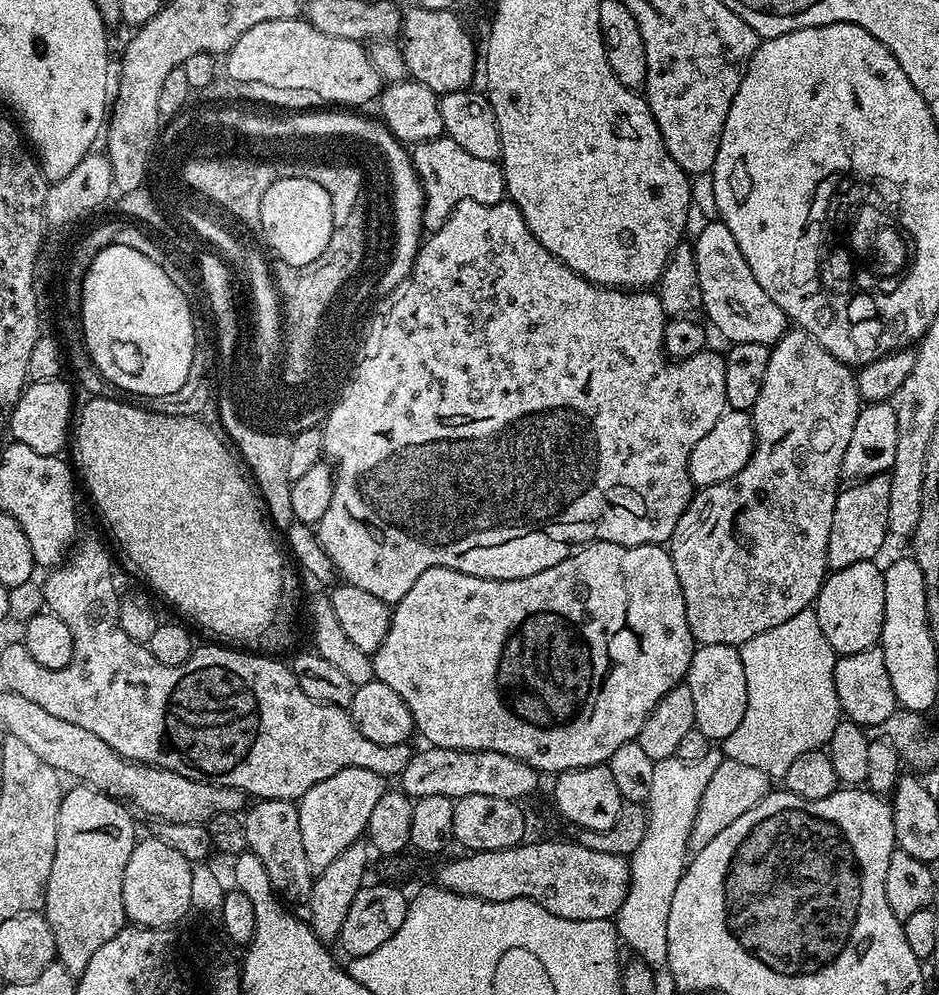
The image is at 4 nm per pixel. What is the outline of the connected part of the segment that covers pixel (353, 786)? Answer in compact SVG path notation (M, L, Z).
M347 768L330 774L318 782L298 801L298 826L302 830L302 847L306 850L306 862L314 870L330 866L346 846L365 835L370 813L378 798L386 791L385 777L374 774L374 770Z

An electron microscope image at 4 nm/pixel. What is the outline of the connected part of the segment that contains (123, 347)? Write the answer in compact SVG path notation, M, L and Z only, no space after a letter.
M117 242L108 248L101 250L96 257L93 258L92 265L86 269L84 273L84 282L81 286L81 306L79 318L81 326L84 330L84 344L88 347L90 358L94 362L94 366L98 369L109 385L121 388L124 392L133 392L136 396L144 396L143 398L155 398L157 396L175 396L182 390L182 386L189 380L192 374L192 359L197 356L195 346L195 328L192 321L191 307L188 305L187 298L178 290L178 286L170 280L163 263L159 259L153 258L151 255L142 253L137 247L133 247L127 242Z

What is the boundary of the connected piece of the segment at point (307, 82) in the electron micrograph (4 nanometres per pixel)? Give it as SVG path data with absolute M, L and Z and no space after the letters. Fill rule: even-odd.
M297 18L294 20L279 20L278 22L258 22L258 26L250 26L250 30L246 30L246 34L242 34L242 38L238 38L238 42L234 42L234 46L226 53L228 60L228 76L232 80L237 80L240 84L257 84L260 88L273 88L276 92L293 92L294 95L304 95L305 105L316 106L321 100L324 106L348 106L344 104L368 104L377 99L382 91L382 81L378 70L374 70L374 66L368 57L368 48L359 40L351 40L350 38L334 38L331 34L322 34L322 30L318 30L306 18Z

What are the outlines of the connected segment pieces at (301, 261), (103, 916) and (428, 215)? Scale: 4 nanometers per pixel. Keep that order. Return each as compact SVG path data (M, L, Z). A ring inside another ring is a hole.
M281 175L270 190L262 194L258 232L262 240L264 236L265 242L272 247L273 254L277 256L275 259L281 264L301 268L319 260L322 250L326 250L334 235L330 194L326 194L318 182L310 182L310 178L305 176Z
M76 787L80 788L72 788L69 792L67 789L60 797L54 862L50 866L48 889L44 892L42 915L48 919L54 934L56 960L71 976L78 978L86 966L90 966L94 953L126 926L122 906L122 874L126 874L126 862L130 862L130 854L136 849L138 835L136 824L132 821L133 813L115 796L108 796L98 788Z
M446 135L436 140L427 140L411 149L412 168L424 189L424 226L423 231L431 234L437 232L450 218L454 206L458 202L482 202L483 204L498 204L505 199L504 169L497 161L486 158L474 158L467 150L462 150L458 142Z

